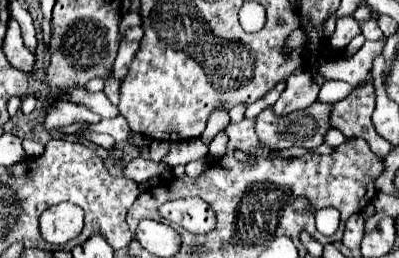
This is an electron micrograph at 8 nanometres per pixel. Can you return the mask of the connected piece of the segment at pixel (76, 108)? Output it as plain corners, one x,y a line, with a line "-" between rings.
57,101
57,103
51,107
51,111
49,111
49,115
47,115
43,127
45,127
47,131
53,131
53,129
57,129
57,127
61,127
61,125
71,125
71,123
75,123
75,121
97,123
99,119
101,119
101,117
99,117
97,113
93,113
91,109
87,109
85,105
79,105
79,103
73,103
73,101

